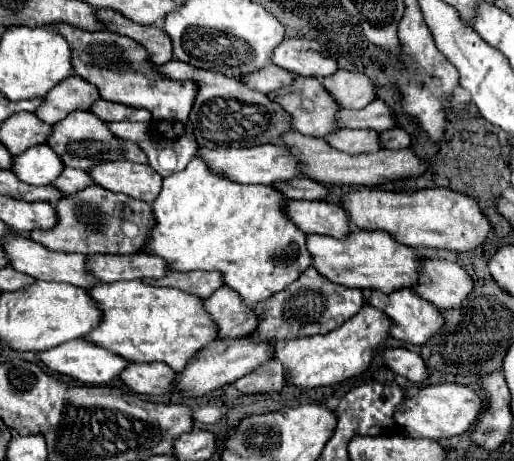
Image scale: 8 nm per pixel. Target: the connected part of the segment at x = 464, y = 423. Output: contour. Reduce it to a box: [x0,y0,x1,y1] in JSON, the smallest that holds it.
[393,383,483,439]

